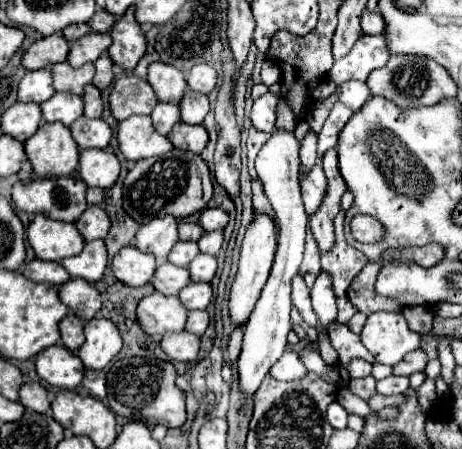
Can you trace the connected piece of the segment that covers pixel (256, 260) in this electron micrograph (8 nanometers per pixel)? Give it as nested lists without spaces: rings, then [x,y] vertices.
[[[265,214],[257,216],[249,228],[247,234],[243,238],[243,248],[241,248],[241,260],[239,260],[239,270],[237,276],[231,284],[231,294],[229,294],[229,318],[233,328],[245,324],[249,320],[249,314],[253,312],[261,290],[269,278],[271,272],[271,264],[273,264],[273,256],[275,256],[275,248],[277,248],[277,232],[275,232],[275,224],[271,218],[267,218]]]

